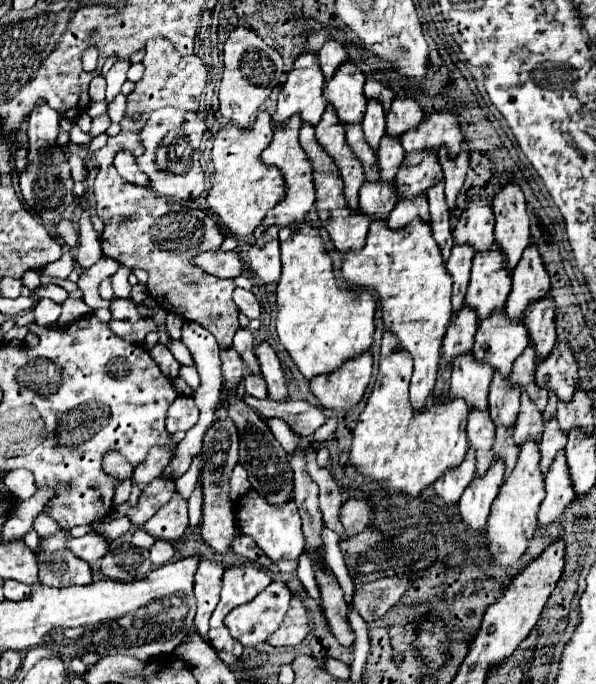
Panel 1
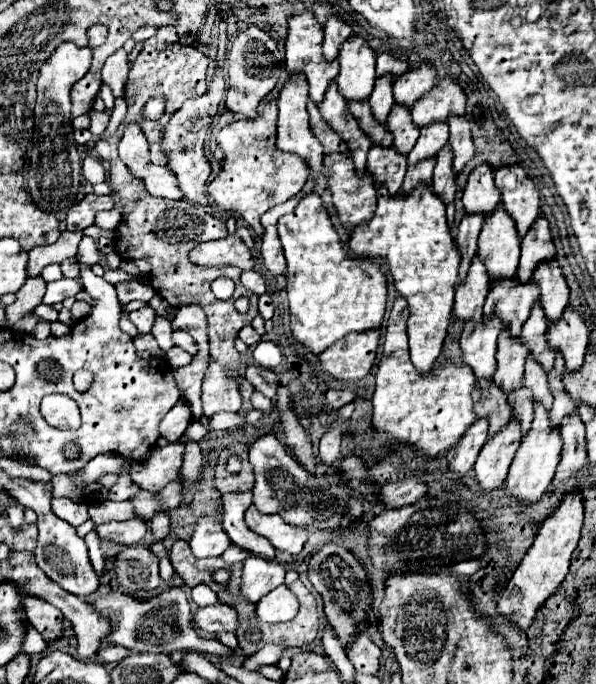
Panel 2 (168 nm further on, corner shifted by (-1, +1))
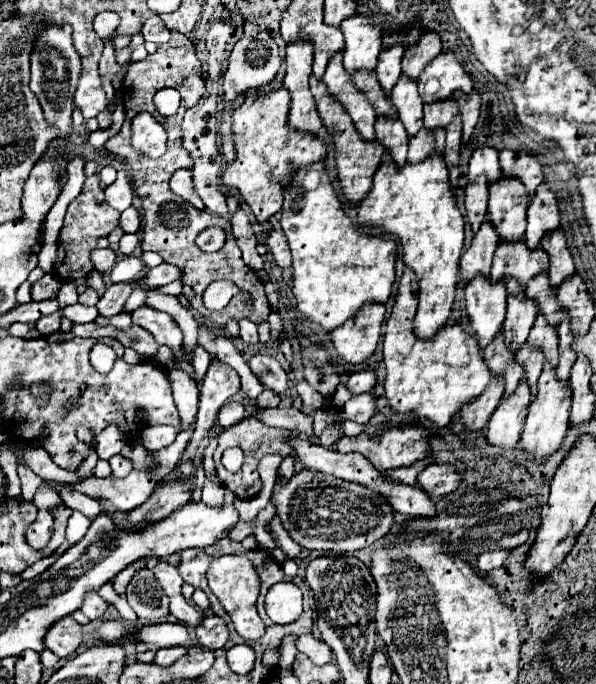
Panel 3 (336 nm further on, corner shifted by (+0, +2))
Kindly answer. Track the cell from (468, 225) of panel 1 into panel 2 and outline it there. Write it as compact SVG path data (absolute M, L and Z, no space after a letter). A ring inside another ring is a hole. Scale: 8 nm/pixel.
M479 164L467 180L463 192L463 206L467 214L489 216L499 204L499 190L493 182L493 170L489 164Z

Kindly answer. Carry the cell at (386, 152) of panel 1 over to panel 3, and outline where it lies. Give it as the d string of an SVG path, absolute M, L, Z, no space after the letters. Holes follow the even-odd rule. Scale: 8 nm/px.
M402 75L390 93L392 103L398 109L398 117L404 123L408 135L416 135L422 127L422 97L418 95L418 81Z

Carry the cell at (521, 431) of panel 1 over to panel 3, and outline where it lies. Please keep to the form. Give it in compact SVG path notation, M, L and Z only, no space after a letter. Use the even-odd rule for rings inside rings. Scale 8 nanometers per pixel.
M538 313L538 317L536 317L536 323L534 323L532 331L530 331L528 343L540 347L540 349L544 351L546 361L552 361L552 365L558 363L558 333L556 333L556 329L544 319L542 313Z

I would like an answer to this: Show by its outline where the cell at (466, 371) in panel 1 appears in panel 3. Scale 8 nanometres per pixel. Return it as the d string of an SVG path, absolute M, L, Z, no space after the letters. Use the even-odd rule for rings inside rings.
M476 275L466 285L466 311L470 325L476 329L476 339L484 349L502 329L506 315L506 283L490 283L490 277Z

